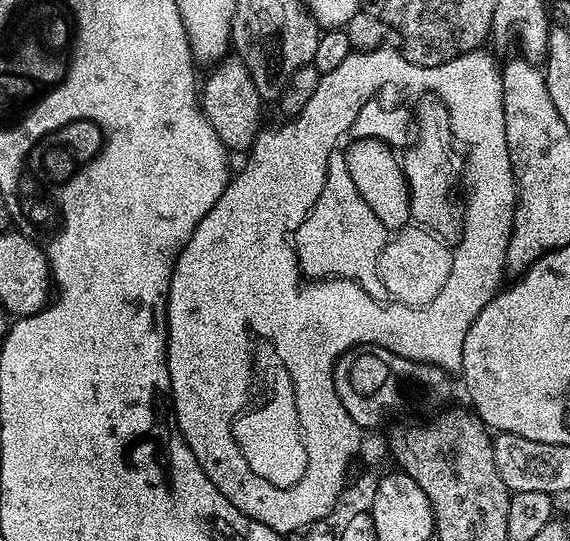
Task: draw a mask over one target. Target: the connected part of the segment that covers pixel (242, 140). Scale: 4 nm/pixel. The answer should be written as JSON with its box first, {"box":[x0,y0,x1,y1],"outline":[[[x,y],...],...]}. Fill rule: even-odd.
{"box":[201,57,264,152],"outline":[[[224,57],[210,68],[211,71],[201,83],[201,106],[203,115],[213,125],[217,137],[228,152],[250,152],[255,139],[261,130],[259,122],[263,119],[264,100],[260,99],[253,85],[253,77],[249,77],[249,69],[237,57]]]}

